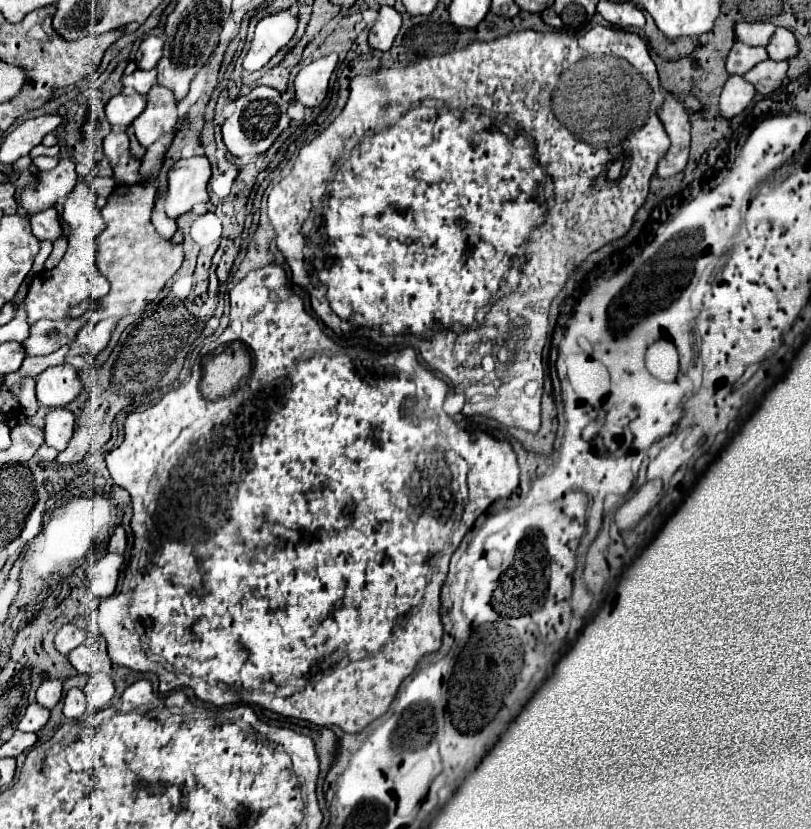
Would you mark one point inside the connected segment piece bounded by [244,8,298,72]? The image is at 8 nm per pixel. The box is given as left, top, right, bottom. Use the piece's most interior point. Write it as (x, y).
(274, 31)

